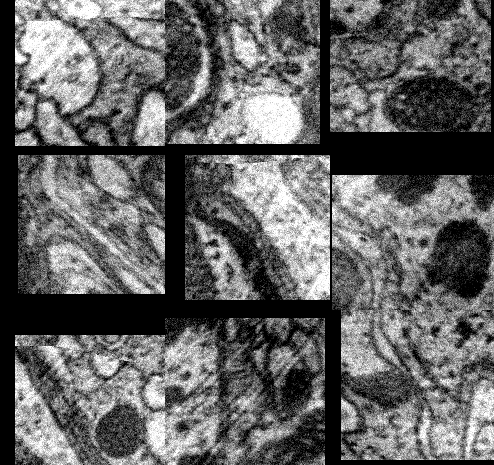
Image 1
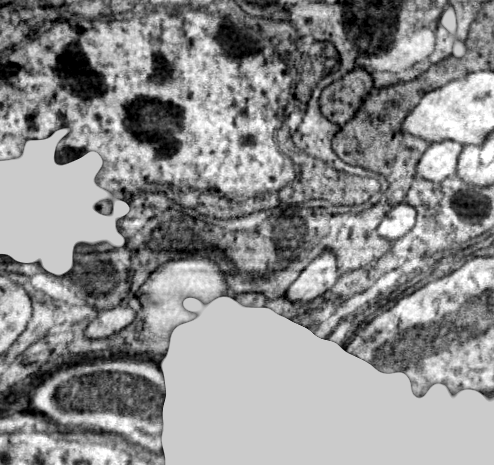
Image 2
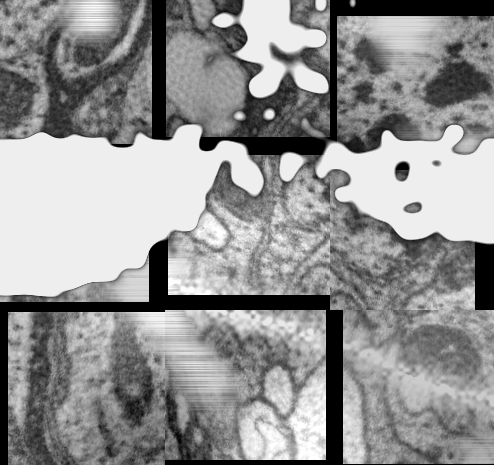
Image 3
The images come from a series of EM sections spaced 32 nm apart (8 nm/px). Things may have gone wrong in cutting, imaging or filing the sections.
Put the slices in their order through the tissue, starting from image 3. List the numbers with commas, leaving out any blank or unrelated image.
3, 2, 1

